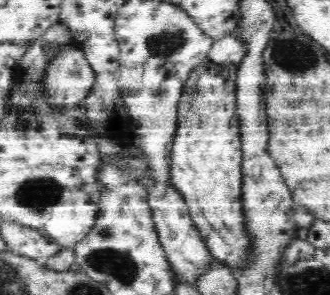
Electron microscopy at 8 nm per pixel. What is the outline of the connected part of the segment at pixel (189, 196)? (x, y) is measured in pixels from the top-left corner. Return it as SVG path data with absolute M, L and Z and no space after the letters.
M240 27L237 32L231 33L219 40L214 40L213 46L209 51L208 58L204 60L199 68L196 68L189 79L187 80L184 88L184 92L179 102L179 130L177 130L177 140L173 144L173 184L177 184L177 188L181 188L181 194L185 197L185 201L189 204L189 211L191 211L193 222L196 227L200 229L201 236L204 237L205 242L208 244L209 250L217 261L221 264L227 265L233 272L251 271L255 267L256 262L256 244L259 240L256 240L255 233L252 232L251 228L248 228L247 213L245 209L245 196L243 194L243 152L241 152L241 132L239 132L239 126L237 124L231 124L233 116L235 116L235 110L237 110L237 98L236 98L236 87L239 86L241 64L244 63L244 58L248 55L248 41L244 40L240 36Z

